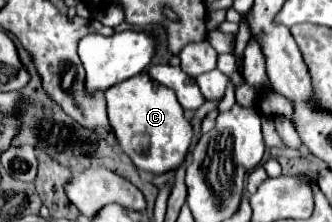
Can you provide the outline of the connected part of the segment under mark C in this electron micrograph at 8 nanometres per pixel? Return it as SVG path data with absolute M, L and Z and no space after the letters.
M137 75L129 81L121 81L121 85L113 85L113 89L107 89L105 101L117 143L121 151L131 157L137 169L165 173L183 165L193 139L193 129L191 123L185 121L183 107L177 103L175 93L169 87L155 83L147 75Z

